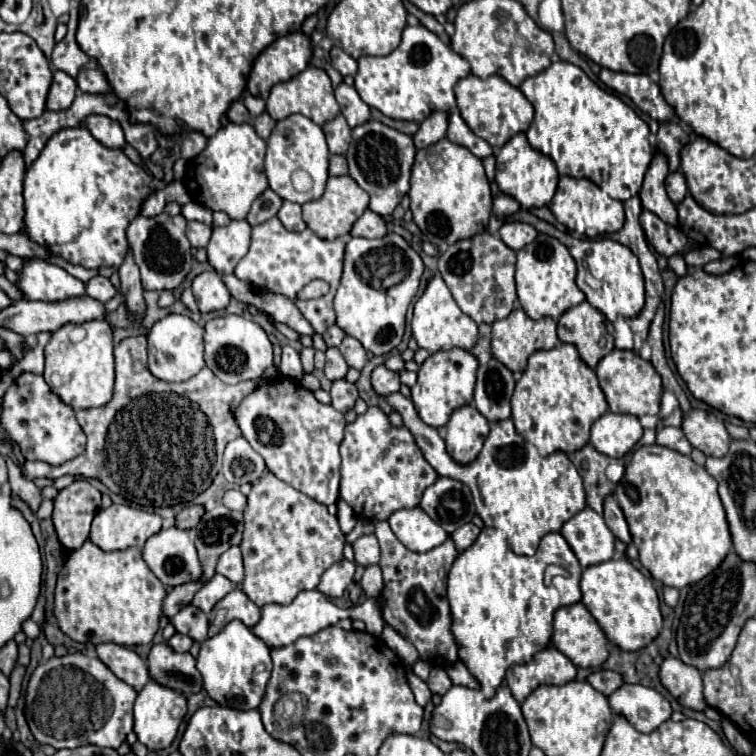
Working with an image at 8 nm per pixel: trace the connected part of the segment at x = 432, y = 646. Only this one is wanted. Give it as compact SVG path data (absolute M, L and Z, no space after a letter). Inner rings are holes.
M387 521L375 523L375 537L381 545L379 567L383 571L385 587L381 591L379 603L383 619L395 631L399 631L407 641L415 645L421 659L435 667L449 667L459 661L459 645L451 633L451 609L445 593L445 575L457 557L453 539L449 537L443 545L427 551L409 551L391 531Z

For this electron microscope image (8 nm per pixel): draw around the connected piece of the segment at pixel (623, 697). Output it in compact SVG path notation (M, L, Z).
M621 685L611 693L609 705L615 713L625 715L641 733L651 733L673 713L669 701L661 693L643 685Z

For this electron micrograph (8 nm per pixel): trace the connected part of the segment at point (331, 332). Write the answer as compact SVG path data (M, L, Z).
M331 325L331 327L323 333L323 339L325 339L325 343L327 343L329 347L337 347L337 345L345 339L345 333L343 333L337 325Z

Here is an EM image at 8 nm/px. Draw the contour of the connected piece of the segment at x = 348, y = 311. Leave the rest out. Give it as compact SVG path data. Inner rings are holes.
M397 233L381 239L351 237L345 249L345 269L335 293L337 325L351 337L359 339L373 355L385 355L401 343L405 331L405 313L419 289L425 265L415 249Z

